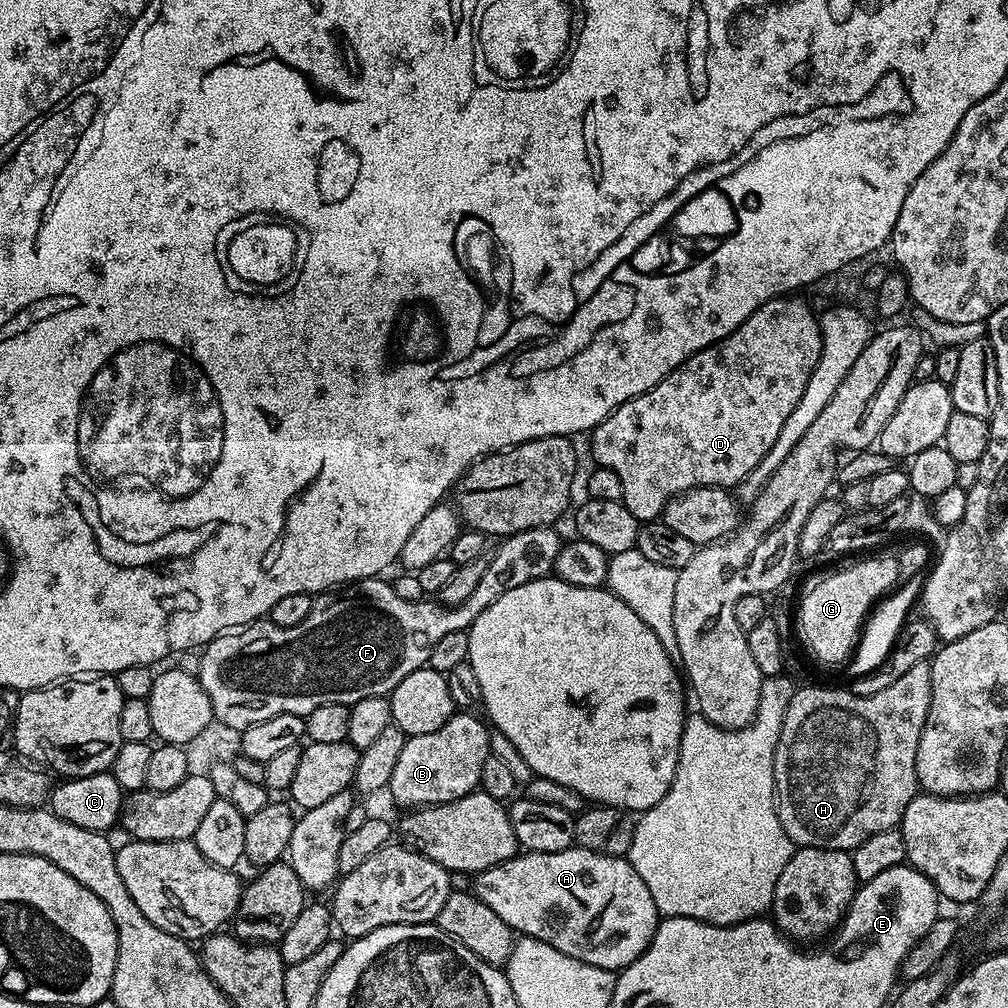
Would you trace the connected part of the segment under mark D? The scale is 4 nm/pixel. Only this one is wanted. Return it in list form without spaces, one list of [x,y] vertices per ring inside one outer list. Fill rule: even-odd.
[[[796,294],[778,296],[766,302],[738,330],[719,344],[711,344],[678,366],[658,386],[638,394],[618,406],[593,428],[592,456],[601,468],[614,470],[622,482],[622,503],[634,518],[652,522],[661,515],[665,504],[691,488],[731,489],[774,446],[782,422],[794,414],[794,406],[806,391],[806,382],[818,366],[822,354],[822,334],[817,313]]]

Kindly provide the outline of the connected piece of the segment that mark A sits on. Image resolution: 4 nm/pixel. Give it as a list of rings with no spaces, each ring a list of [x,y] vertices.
[[[573,846],[561,852],[529,852],[524,850],[515,856],[511,856],[506,862],[502,862],[498,866],[490,866],[490,870],[475,873],[473,880],[476,881],[470,885],[470,888],[474,895],[486,906],[490,906],[490,910],[494,910],[494,914],[498,914],[498,918],[502,918],[502,922],[506,922],[506,926],[510,926],[513,933],[520,936],[533,936],[536,940],[554,946],[554,950],[562,950],[562,954],[570,954],[570,958],[578,958],[590,966],[598,966],[599,968],[619,970],[630,966],[630,962],[634,962],[648,949],[648,944],[656,933],[656,926],[662,919],[654,906],[654,898],[650,898],[650,890],[646,887],[646,882],[642,882],[642,878],[638,878],[634,866],[627,858],[598,854],[585,848]]]

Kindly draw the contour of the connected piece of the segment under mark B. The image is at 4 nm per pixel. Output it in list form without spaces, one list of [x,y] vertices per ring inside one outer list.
[[[461,711],[438,726],[438,730],[405,739],[402,754],[398,754],[398,763],[394,766],[394,774],[390,774],[386,789],[387,795],[392,795],[393,802],[401,804],[401,809],[454,802],[479,789],[482,762],[486,762],[489,755],[490,728],[483,719],[480,721],[472,715],[476,714]]]

